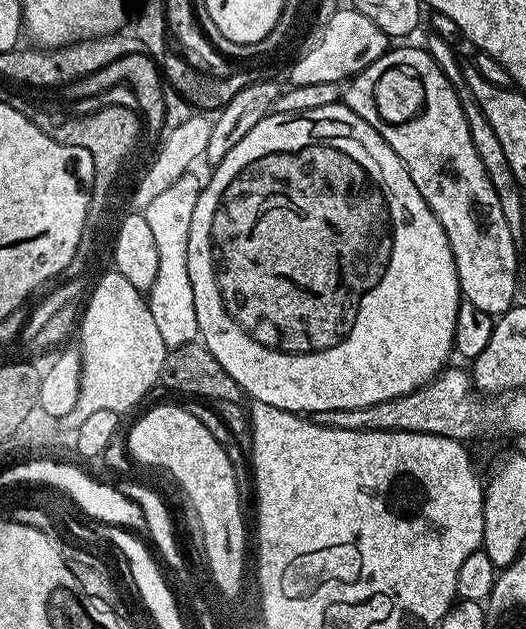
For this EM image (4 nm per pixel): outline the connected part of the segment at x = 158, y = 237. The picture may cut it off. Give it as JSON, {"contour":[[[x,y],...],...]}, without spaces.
{"contour":[[[189,171],[181,178],[177,178],[173,186],[169,186],[164,193],[157,194],[157,198],[146,204],[141,212],[145,222],[149,222],[153,243],[157,245],[157,278],[153,278],[153,286],[145,297],[148,310],[153,314],[153,323],[157,326],[168,350],[196,343],[199,334],[197,306],[193,306],[193,286],[189,282],[189,225],[193,222],[193,210],[197,207],[197,198],[201,194],[204,181],[198,180],[195,175],[194,171]]]}

